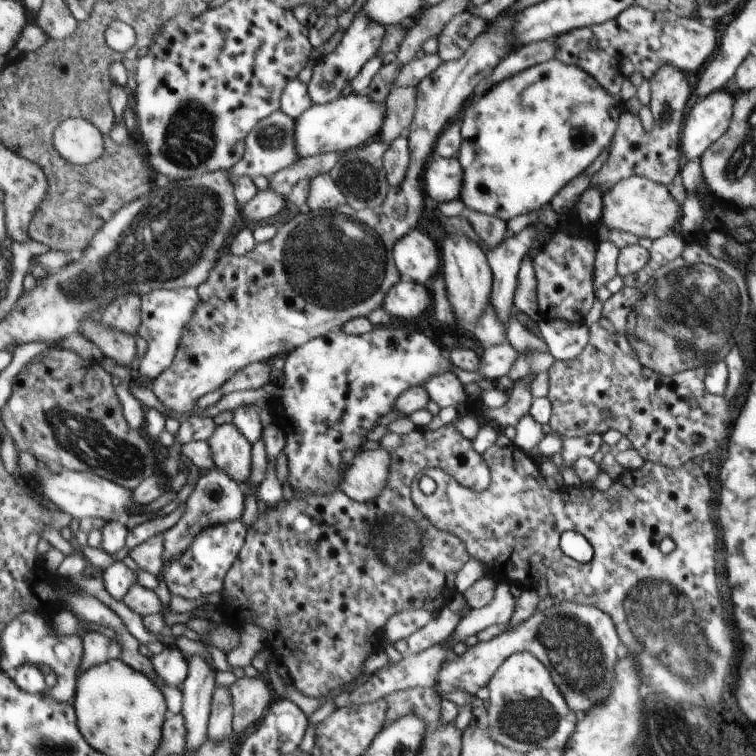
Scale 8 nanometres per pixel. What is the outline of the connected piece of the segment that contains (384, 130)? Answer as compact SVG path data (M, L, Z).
M394 87L385 100L388 117L381 128L380 138L391 143L398 137L407 137L409 126L416 112L415 90L410 87Z

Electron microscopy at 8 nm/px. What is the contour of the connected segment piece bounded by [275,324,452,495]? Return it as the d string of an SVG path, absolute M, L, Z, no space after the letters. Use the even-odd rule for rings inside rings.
M380 324L371 331L361 335L353 335L344 332L342 329L330 331L328 335L316 337L310 340L308 344L297 348L296 351L289 353L286 356L286 364L284 368L285 382L280 385L281 393L275 398L282 404L282 414L290 418L294 424L293 432L286 434L286 443L283 448L288 460L289 477L288 481L290 485L298 493L314 493L315 495L329 495L333 492L340 491L344 472L351 466L354 458L360 454L360 448L362 444L366 442L366 434L376 426L376 422L388 414L394 408L397 408L397 398L404 392L414 387L424 387L425 384L432 380L436 375L443 375L448 370L452 369L452 362L448 360L442 350L430 340L426 338L422 332L416 332L416 330L404 330L398 328L389 328L387 325Z

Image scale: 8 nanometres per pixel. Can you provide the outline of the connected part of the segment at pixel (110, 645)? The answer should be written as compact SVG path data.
M89 632L85 636L85 655L79 676L98 664L122 659L124 649L123 644L116 637L110 638L106 634Z

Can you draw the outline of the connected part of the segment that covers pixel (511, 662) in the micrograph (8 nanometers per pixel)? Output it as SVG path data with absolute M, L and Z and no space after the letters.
M530 651L512 654L498 667L487 687L490 707L484 721L496 742L525 755L538 747L565 750L577 728L576 714L538 657Z

